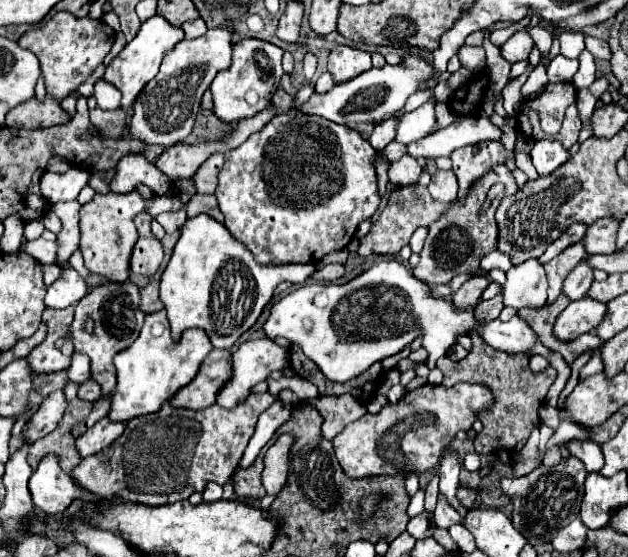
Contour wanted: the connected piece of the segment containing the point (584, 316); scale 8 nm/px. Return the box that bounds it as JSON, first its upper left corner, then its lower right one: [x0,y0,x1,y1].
[553,296,607,342]

